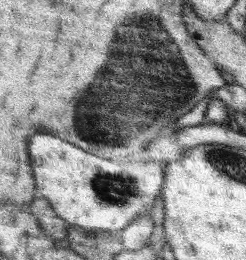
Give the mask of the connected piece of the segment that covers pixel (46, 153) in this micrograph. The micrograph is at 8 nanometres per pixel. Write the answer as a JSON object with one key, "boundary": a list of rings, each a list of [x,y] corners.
{"boundary":[[[41,133],[33,137],[31,143],[31,155],[33,155],[33,167],[37,171],[36,181],[40,196],[51,200],[56,210],[56,215],[69,225],[78,225],[88,231],[119,232],[126,229],[137,216],[150,210],[154,201],[163,191],[164,164],[157,160],[147,161],[109,161],[77,147],[69,145],[67,141],[61,141],[59,137],[53,137],[51,133]]]}

